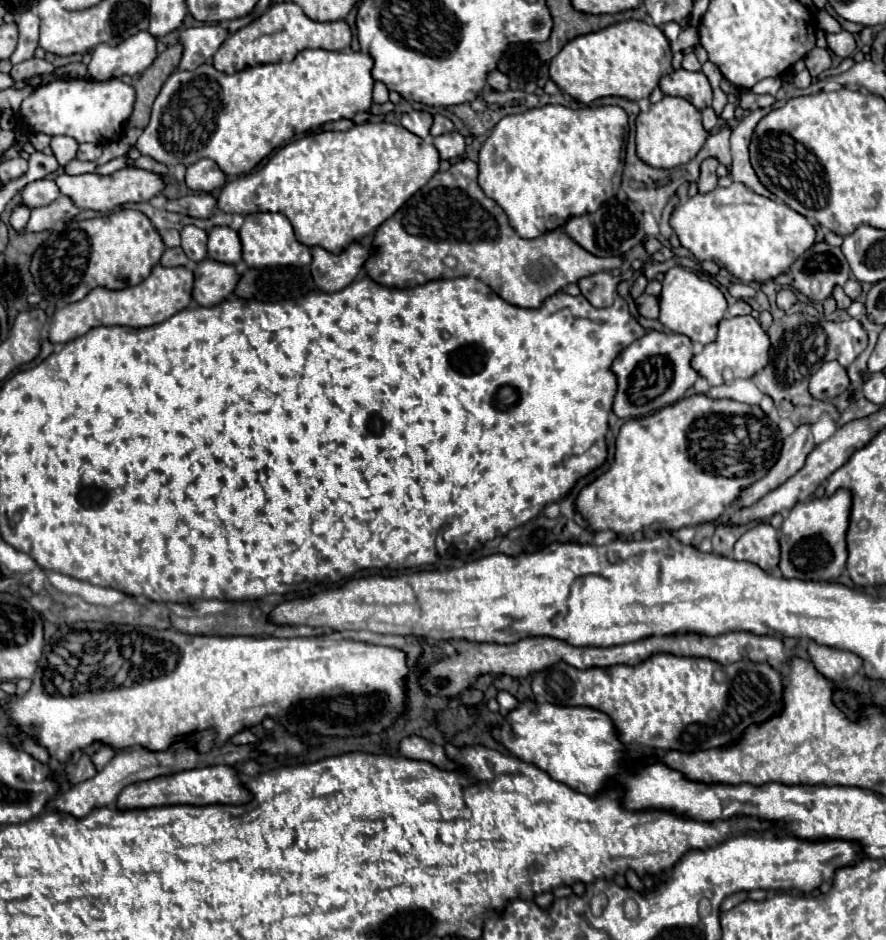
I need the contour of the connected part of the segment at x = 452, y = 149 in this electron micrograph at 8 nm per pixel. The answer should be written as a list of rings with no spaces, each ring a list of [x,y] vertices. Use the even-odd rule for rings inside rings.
[[[452,131],[452,133],[446,133],[446,135],[438,135],[438,137],[434,137],[432,143],[438,149],[440,159],[454,161],[454,159],[462,157],[462,153],[464,153],[464,137],[458,131]]]

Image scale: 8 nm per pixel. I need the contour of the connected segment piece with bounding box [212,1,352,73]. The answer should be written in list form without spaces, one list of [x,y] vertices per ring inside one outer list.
[[[274,3],[264,15],[260,15],[250,25],[242,27],[240,31],[232,33],[216,51],[212,63],[222,73],[236,73],[246,67],[262,65],[262,63],[280,63],[280,61],[292,61],[300,51],[304,49],[328,49],[328,51],[342,51],[350,47],[352,33],[346,21],[330,21],[330,23],[318,23],[308,19],[302,9],[292,3]]]

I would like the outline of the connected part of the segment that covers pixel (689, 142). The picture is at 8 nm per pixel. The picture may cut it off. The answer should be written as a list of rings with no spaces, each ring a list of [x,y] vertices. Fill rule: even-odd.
[[[664,97],[660,103],[650,105],[648,111],[640,111],[636,117],[636,155],[660,169],[672,169],[688,163],[704,145],[708,133],[702,127],[702,117],[692,103],[680,97]]]

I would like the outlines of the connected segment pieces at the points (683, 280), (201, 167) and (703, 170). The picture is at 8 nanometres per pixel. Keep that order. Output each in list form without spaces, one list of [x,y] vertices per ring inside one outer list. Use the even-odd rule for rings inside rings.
[[[674,267],[666,273],[660,297],[660,321],[664,327],[690,337],[694,343],[706,345],[716,339],[718,323],[724,317],[726,317],[726,299],[714,283],[700,279],[696,273],[686,271],[684,267]]]
[[[200,159],[186,169],[186,185],[192,191],[214,191],[226,183],[226,175],[212,159]]]
[[[706,157],[700,165],[700,183],[698,183],[698,191],[712,191],[712,187],[716,187],[716,167],[720,165],[720,161],[716,157]]]

